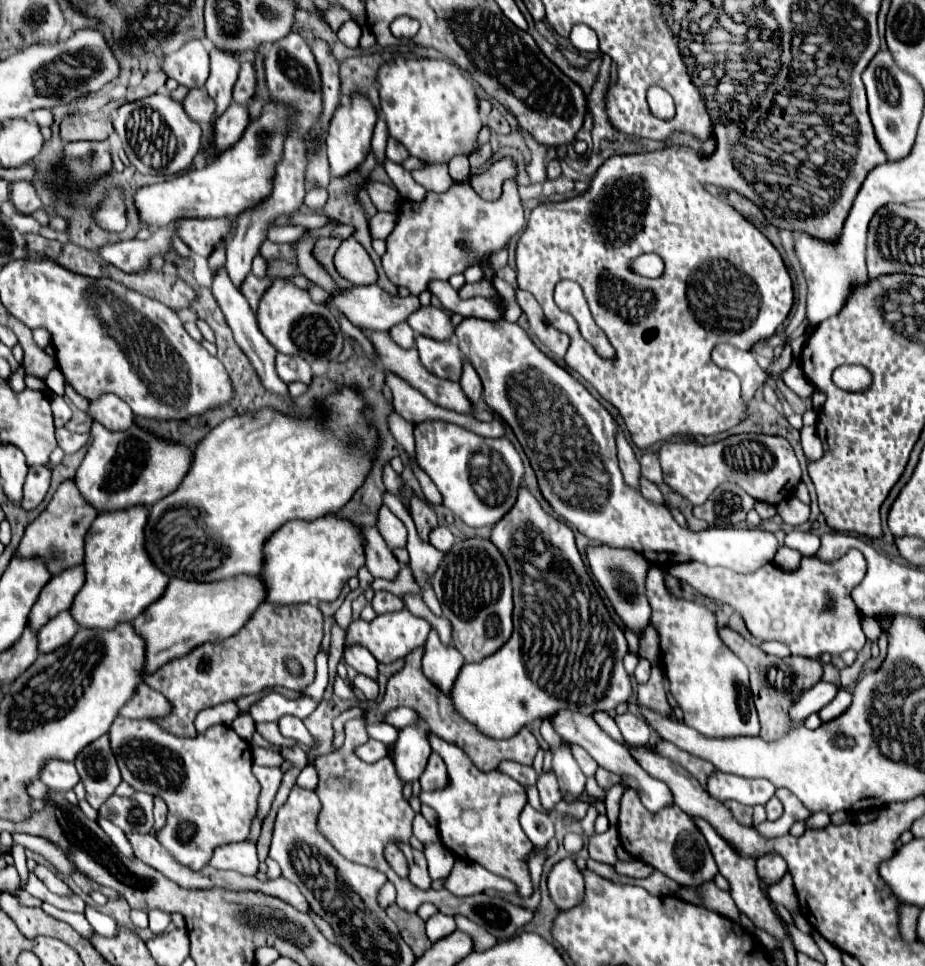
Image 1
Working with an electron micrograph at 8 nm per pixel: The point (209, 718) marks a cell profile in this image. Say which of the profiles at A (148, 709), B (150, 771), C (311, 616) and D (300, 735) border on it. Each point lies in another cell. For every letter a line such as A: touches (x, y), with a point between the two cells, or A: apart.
A: apart
B: touches (213, 725)
C: touches (209, 707)
D: apart

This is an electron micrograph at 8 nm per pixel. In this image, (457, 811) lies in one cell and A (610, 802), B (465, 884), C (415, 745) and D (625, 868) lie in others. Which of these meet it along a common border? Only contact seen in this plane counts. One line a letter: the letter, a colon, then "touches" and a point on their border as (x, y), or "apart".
A: apart
B: touches (491, 871)
C: touches (429, 742)
D: apart

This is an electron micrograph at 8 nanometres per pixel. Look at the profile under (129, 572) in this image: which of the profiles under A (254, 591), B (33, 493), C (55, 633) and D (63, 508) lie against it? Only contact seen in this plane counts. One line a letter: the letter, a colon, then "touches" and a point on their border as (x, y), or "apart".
A: touches (152, 602)
B: apart
C: touches (74, 619)
D: touches (84, 538)

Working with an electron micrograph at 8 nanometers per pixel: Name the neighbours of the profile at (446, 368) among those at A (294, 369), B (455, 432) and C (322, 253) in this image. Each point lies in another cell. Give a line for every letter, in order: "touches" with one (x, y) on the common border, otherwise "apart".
A: apart
B: apart
C: apart

